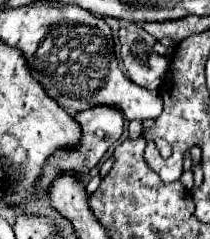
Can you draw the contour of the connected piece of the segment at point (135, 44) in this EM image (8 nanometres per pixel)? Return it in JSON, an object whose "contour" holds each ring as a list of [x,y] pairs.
{"contour":[[[124,23],[118,35],[122,43],[122,61],[128,71],[128,77],[144,87],[144,89],[158,89],[164,81],[166,73],[166,57],[154,51],[156,39],[138,25]]]}

